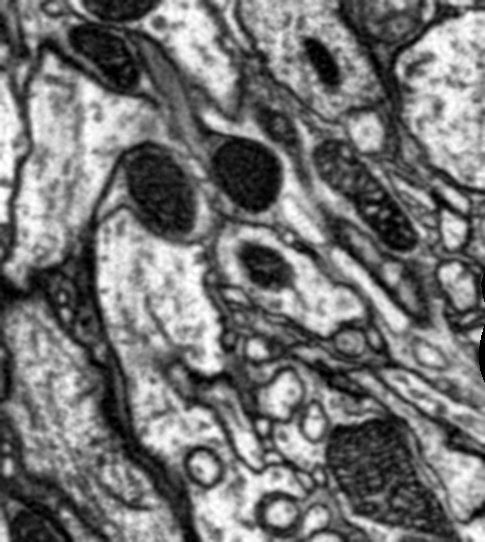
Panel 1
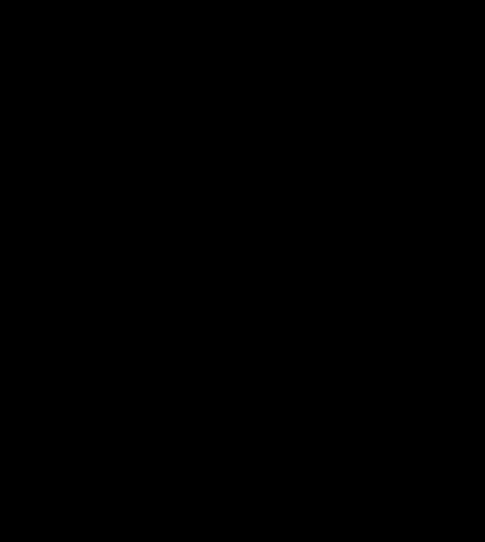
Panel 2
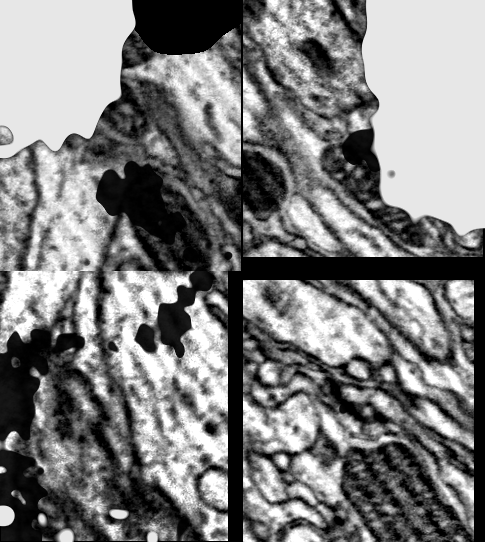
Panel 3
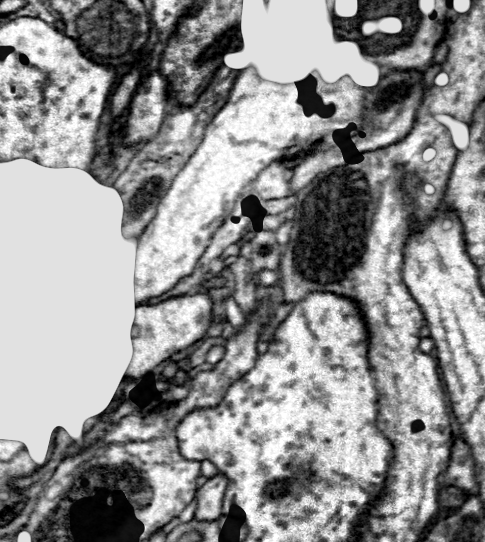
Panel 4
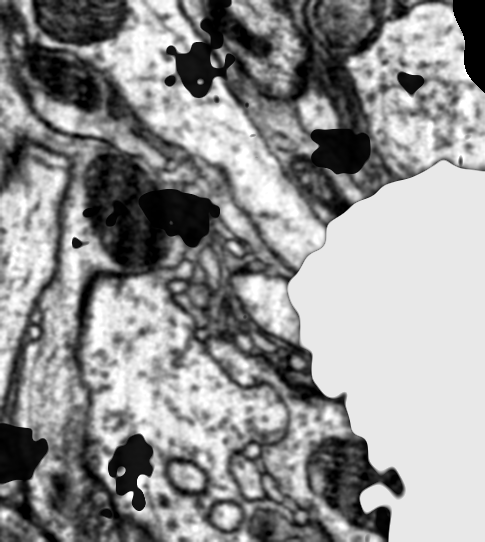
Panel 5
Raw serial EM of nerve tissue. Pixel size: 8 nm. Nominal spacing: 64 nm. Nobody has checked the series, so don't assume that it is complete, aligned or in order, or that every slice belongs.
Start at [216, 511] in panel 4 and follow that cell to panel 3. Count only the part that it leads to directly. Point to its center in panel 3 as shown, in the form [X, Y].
[270, 480]

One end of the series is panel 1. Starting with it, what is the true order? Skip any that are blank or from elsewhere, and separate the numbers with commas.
1, 3, 5, 4

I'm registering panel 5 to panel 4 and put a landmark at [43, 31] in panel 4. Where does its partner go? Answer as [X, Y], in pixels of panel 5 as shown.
[412, 14]

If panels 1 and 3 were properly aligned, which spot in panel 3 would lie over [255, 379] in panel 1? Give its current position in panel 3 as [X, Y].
[268, 409]

